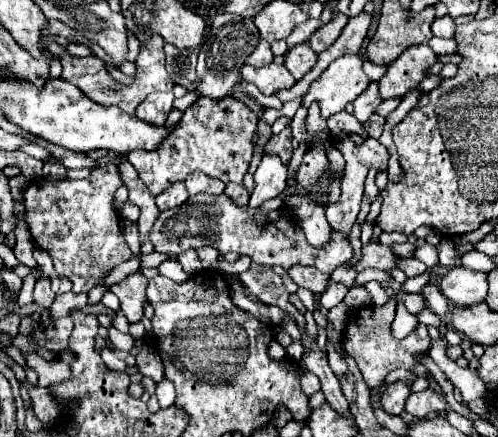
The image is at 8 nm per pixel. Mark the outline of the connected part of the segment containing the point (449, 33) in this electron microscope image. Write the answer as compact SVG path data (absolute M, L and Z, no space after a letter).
M444 15L444 17L440 17L440 19L434 19L434 23L432 23L432 33L436 35L436 37L446 37L446 39L450 39L450 37L454 37L454 19L450 17L450 15Z

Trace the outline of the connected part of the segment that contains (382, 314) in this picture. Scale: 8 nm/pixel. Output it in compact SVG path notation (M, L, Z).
M390 299L384 307L364 307L360 311L356 311L350 319L348 319L348 327L346 327L346 339L344 339L344 351L356 359L364 381L368 383L368 387L378 387L380 381L384 381L384 377L392 371L392 369L410 369L412 365L418 363L418 359L414 357L414 353L426 353L426 347L430 343L430 335L428 335L428 327L426 325L418 325L408 337L404 339L394 339L390 333L390 325L394 321L396 315L396 301Z

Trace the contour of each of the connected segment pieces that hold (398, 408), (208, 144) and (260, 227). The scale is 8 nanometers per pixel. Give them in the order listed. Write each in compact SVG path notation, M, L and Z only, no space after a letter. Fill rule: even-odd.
M396 381L394 385L390 385L384 391L384 411L392 413L392 415L402 415L404 403L410 393L412 393L410 383L406 383L406 381Z
M230 95L220 101L212 97L200 97L190 109L184 111L184 117L178 123L180 129L176 129L176 133L172 133L172 137L168 137L168 141L156 149L156 153L136 151L126 159L130 159L130 163L136 167L140 179L154 197L172 183L184 181L192 171L204 171L206 175L224 183L242 183L254 151L250 139L256 131L256 123L256 115L242 101ZM232 133L236 133L236 137L232 137Z
M226 193L192 195L184 205L162 211L150 231L150 239L158 253L184 253L190 247L200 249L210 245L220 253L232 251L238 255L248 255L252 261L262 265L282 265L284 269L308 265L320 269L322 273L332 273L352 257L352 245L348 237L332 233L330 241L322 249L314 249L306 241L298 221L292 223L290 217L282 215L280 211L270 211L264 215L260 209L252 209L248 205L240 207Z

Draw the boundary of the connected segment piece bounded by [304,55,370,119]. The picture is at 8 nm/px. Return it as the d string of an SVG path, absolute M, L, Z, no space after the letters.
M342 55L332 61L304 95L304 105L308 107L312 101L318 101L326 119L342 111L370 85L362 63L364 59L360 55Z

